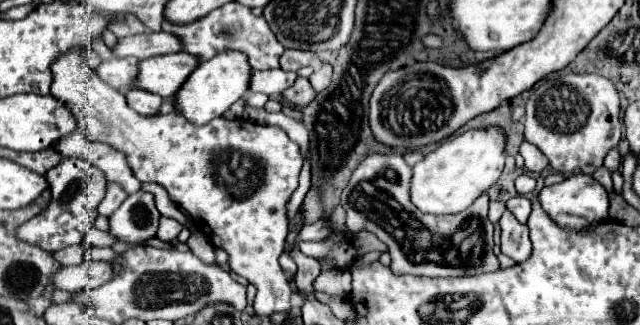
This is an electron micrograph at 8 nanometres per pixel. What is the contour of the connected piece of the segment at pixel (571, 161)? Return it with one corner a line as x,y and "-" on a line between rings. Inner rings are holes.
549,74
527,100
525,140
539,146
555,172
593,174
603,166
607,152
619,144
619,138
619,96
613,82
599,74

